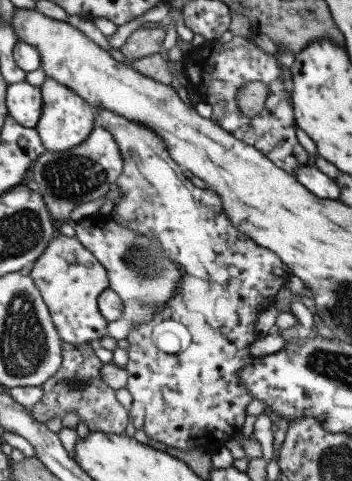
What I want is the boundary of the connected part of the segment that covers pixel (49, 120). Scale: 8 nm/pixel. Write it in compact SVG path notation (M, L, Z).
M46 78L39 89L42 108L40 109L40 118L38 118L34 129L44 149L47 151L63 151L82 143L93 129L93 118L89 105L74 94L72 90L58 84L52 78Z

